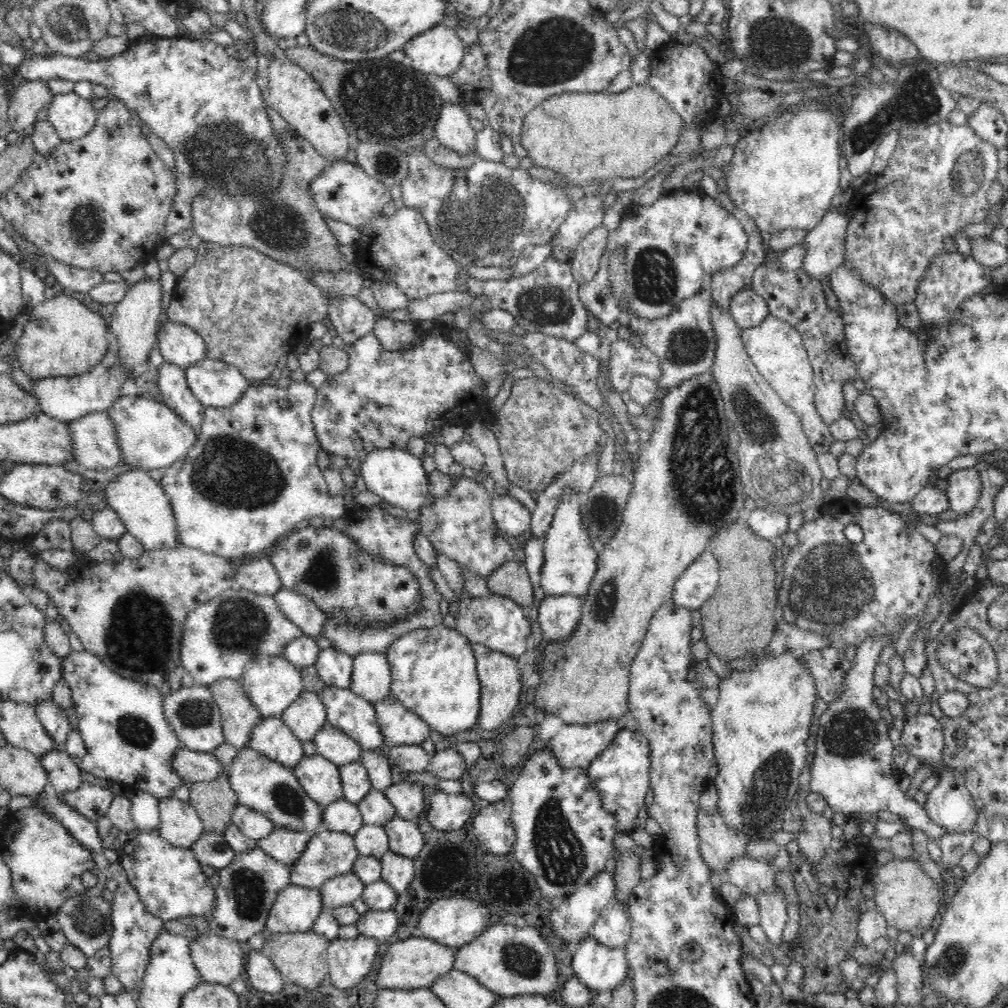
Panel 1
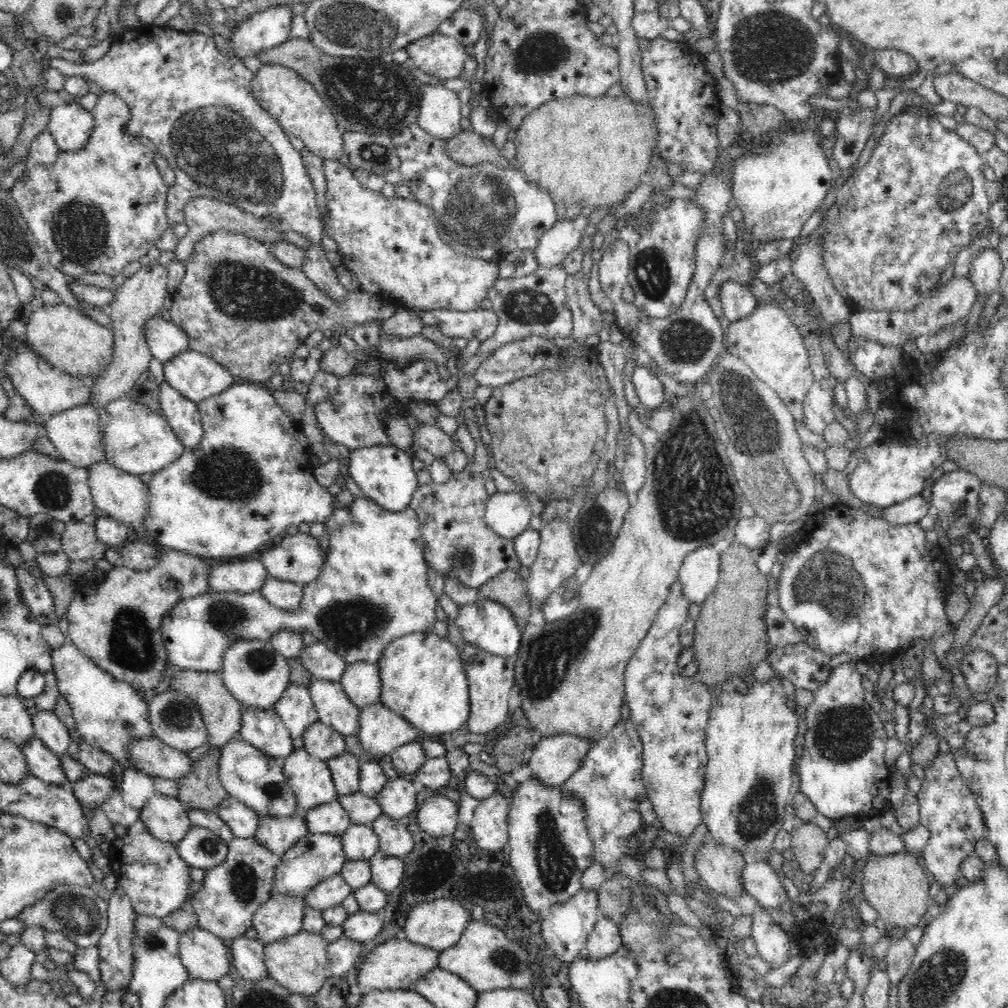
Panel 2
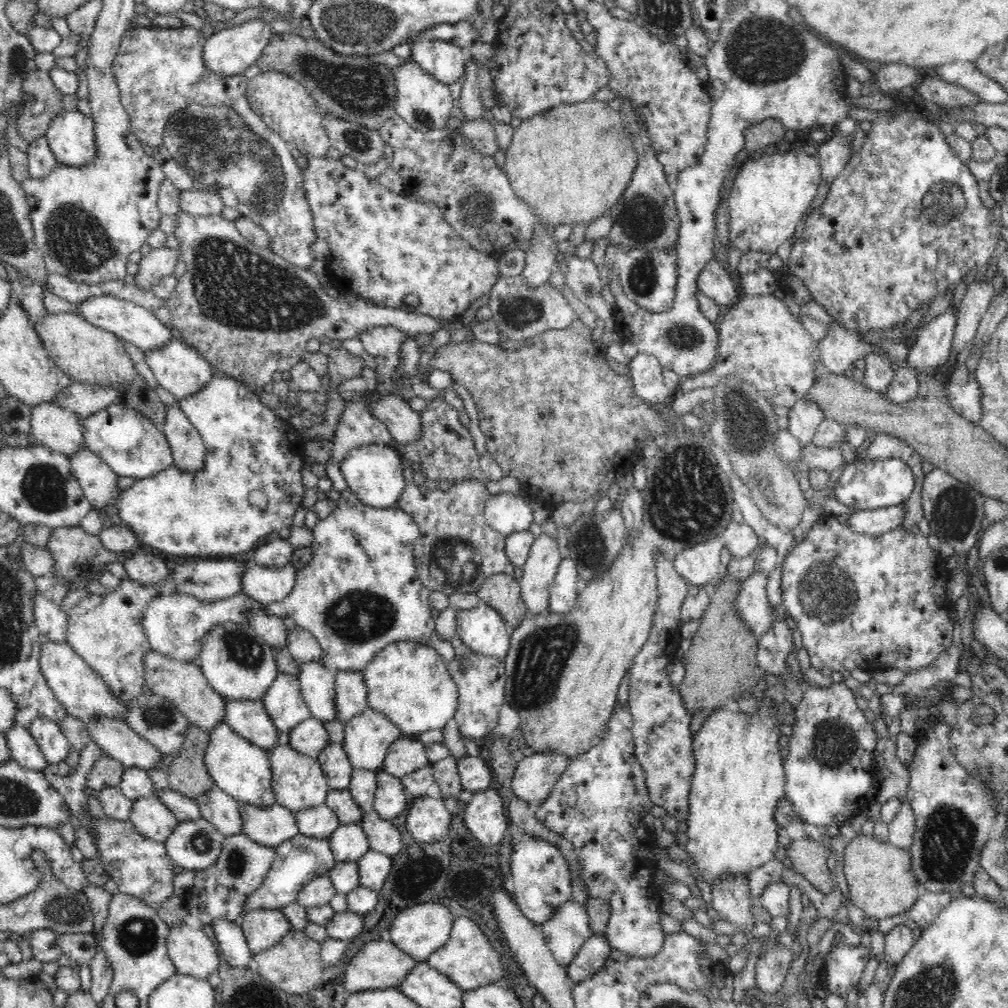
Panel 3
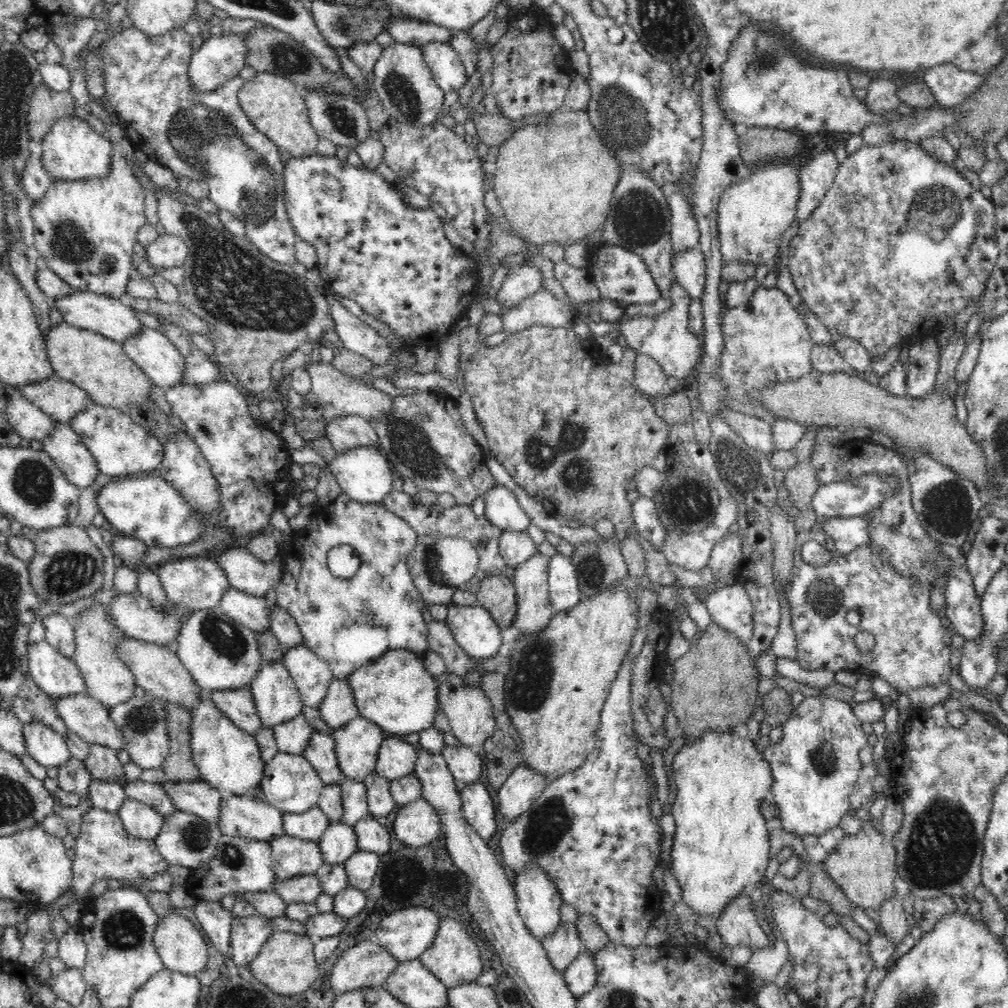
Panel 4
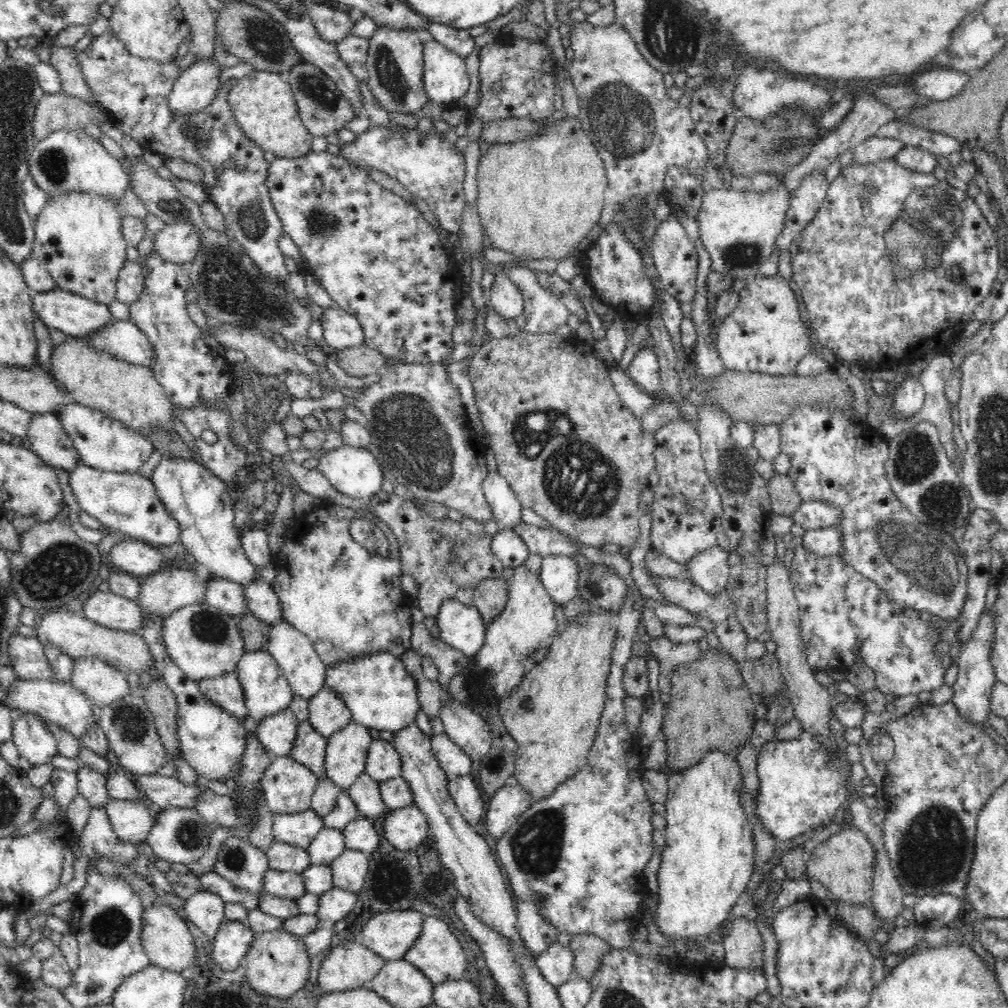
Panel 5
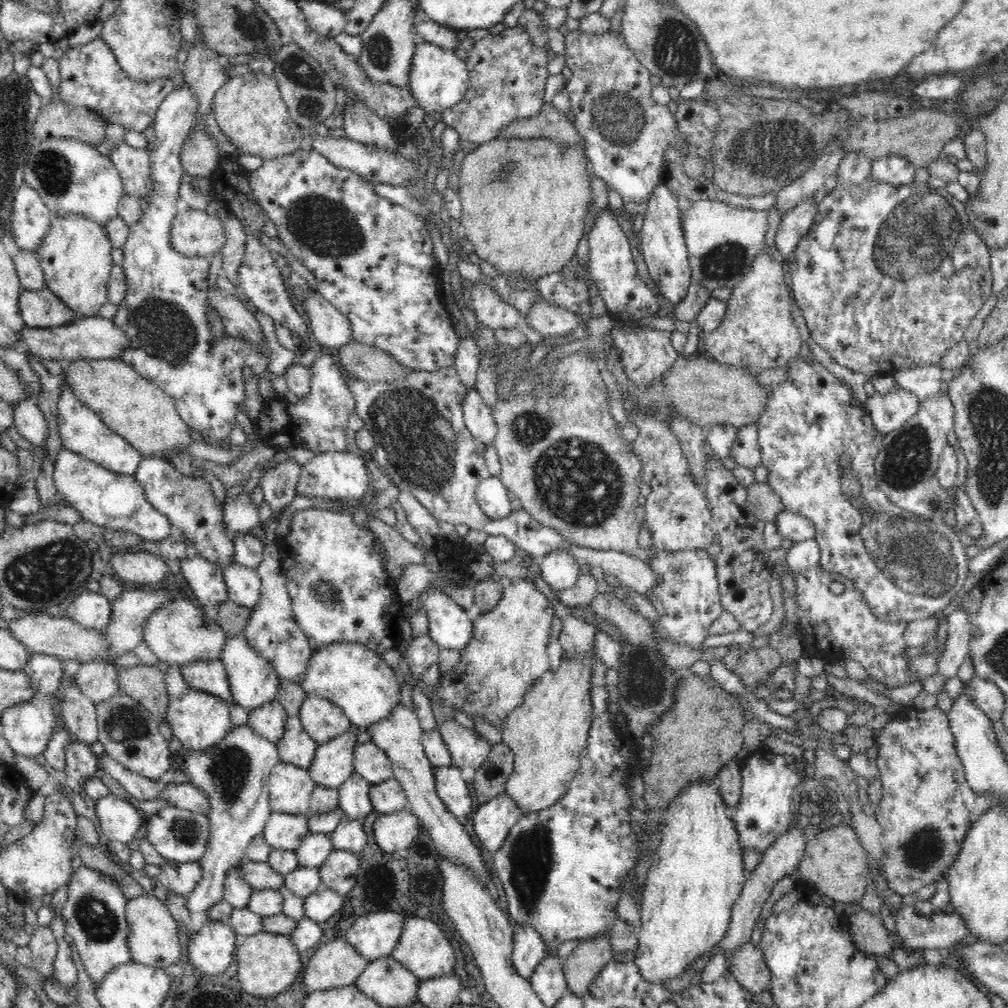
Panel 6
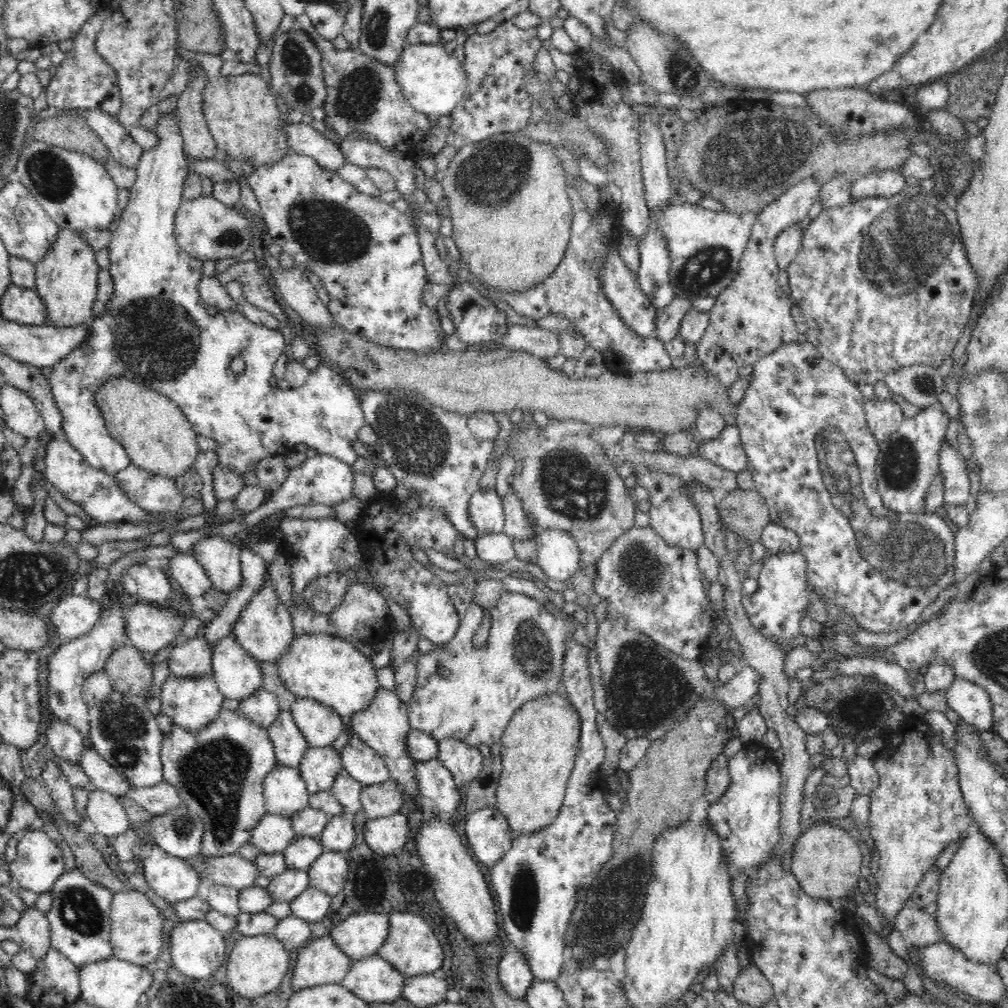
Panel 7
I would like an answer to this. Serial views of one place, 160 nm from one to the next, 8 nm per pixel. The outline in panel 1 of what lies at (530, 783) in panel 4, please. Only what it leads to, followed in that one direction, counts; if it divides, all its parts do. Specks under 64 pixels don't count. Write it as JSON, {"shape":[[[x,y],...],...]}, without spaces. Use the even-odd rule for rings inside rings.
{"shape":[[[626,716],[623,720],[605,721],[600,723],[593,723],[592,725],[565,725],[560,728],[560,731],[549,740],[547,748],[551,750],[553,756],[563,770],[570,770],[570,768],[584,768],[587,769],[589,764],[608,746],[614,742],[616,734],[622,730],[623,723],[627,720]]]}

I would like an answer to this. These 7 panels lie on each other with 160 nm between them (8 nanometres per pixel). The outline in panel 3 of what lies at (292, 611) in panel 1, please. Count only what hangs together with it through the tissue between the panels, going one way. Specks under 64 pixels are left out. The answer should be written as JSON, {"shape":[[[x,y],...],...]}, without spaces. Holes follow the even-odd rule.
{"shape":[[[252,560],[245,562],[242,593],[259,604],[282,602],[296,586],[297,569],[288,563],[283,567],[265,567]]]}

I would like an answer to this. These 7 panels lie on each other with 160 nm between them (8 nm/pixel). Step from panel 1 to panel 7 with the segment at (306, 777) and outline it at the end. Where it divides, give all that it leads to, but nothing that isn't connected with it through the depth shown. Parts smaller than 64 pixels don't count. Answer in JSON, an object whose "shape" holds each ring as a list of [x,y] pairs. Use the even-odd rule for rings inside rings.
{"shape":[[[277,764],[263,782],[267,813],[289,817],[309,806],[309,794],[299,767]]]}

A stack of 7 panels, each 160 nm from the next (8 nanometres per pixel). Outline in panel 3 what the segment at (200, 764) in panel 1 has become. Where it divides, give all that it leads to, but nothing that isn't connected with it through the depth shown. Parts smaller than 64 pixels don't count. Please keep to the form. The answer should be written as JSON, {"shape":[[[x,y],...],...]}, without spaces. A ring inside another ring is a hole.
{"shape":[[[96,718],[88,724],[86,730],[92,741],[125,767],[156,769],[156,764],[164,756],[151,742],[134,733],[126,722],[117,718]]]}

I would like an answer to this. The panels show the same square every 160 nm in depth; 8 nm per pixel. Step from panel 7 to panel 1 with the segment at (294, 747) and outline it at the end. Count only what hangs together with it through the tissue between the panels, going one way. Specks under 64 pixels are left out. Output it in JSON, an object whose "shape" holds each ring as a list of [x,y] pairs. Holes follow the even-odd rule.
{"shape":[[[360,760],[340,765],[339,773],[343,798],[348,802],[357,804],[372,790],[368,771]]]}

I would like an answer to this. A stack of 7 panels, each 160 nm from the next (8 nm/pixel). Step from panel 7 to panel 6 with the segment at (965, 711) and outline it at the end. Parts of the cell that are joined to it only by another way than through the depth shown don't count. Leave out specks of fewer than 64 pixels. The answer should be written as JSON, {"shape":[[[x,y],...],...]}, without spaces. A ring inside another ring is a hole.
{"shape":[[[974,676],[966,682],[967,696],[971,701],[994,722],[1001,719],[1005,707],[1003,692],[988,680]]]}

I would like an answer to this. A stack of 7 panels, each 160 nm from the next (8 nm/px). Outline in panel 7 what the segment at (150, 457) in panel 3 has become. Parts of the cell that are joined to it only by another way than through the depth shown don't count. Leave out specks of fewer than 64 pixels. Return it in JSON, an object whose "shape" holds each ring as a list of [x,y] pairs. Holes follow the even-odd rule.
{"shape":[[[175,112],[160,118],[154,132],[159,137],[159,144],[143,152],[136,169],[136,182],[130,188],[129,201],[122,210],[122,219],[112,235],[112,242],[106,246],[110,255],[109,273],[115,284],[112,298],[105,304],[106,310],[92,317],[88,323],[89,337],[67,357],[59,360],[47,378],[62,413],[66,440],[90,466],[110,475],[131,464],[125,448],[109,433],[100,407],[96,405],[97,391],[110,378],[120,376],[146,384],[151,390],[170,397],[197,434],[216,442],[217,466],[237,472],[243,478],[255,471],[262,458],[268,455],[284,456],[301,442],[318,453],[329,454],[352,465],[357,458],[352,442],[358,439],[360,428],[366,423],[359,393],[346,384],[336,369],[320,363],[311,371],[308,381],[299,388],[280,390],[270,386],[272,368],[280,354],[287,350],[290,335],[277,328],[252,323],[241,311],[212,311],[200,296],[197,286],[203,275],[202,261],[184,253],[175,238],[176,211],[184,199],[184,182],[190,174]],[[236,356],[245,362],[244,372],[240,374],[230,369]]]}

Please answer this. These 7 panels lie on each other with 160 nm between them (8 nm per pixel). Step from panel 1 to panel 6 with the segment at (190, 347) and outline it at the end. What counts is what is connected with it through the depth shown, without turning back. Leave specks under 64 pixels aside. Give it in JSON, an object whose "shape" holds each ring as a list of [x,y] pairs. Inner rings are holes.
{"shape":[[[46,286],[36,291],[23,288],[19,296],[19,313],[26,325],[45,329],[80,318]]]}

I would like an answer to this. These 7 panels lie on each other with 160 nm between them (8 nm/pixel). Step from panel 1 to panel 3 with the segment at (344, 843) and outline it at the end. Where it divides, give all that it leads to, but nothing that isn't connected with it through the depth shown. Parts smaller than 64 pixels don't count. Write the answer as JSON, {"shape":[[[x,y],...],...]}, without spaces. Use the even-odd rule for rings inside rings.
{"shape":[[[298,833],[296,836],[286,839],[274,849],[276,858],[271,870],[262,881],[260,888],[245,900],[243,907],[246,913],[258,908],[263,908],[264,910],[281,908],[288,903],[296,902],[297,894],[302,886],[305,885],[305,882],[326,875],[337,864],[328,838],[319,839]]]}

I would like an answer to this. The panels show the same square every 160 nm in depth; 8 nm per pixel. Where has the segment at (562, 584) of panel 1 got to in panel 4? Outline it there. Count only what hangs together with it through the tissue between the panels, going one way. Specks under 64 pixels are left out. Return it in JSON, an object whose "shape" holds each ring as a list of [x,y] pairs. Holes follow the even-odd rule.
{"shape":[[[537,551],[532,558],[515,567],[512,583],[516,590],[518,612],[513,626],[520,631],[519,636],[544,630],[556,614],[549,598],[548,565],[548,555]]]}

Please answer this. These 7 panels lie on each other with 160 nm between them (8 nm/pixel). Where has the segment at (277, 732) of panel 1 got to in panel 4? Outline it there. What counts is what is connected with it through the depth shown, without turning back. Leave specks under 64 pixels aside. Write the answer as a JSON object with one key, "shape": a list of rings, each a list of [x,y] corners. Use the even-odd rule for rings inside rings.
{"shape":[[[248,687],[213,690],[209,694],[216,708],[226,714],[241,730],[254,736],[264,728],[256,710],[254,697]]]}

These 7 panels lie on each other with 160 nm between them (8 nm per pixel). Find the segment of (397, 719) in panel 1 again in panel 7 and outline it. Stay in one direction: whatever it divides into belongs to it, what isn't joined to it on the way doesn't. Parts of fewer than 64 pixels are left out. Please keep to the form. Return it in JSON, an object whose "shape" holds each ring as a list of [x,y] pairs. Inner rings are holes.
{"shape":[[[332,745],[324,748],[308,747],[298,767],[309,796],[328,791],[334,784],[336,774],[343,768],[341,753]]]}

